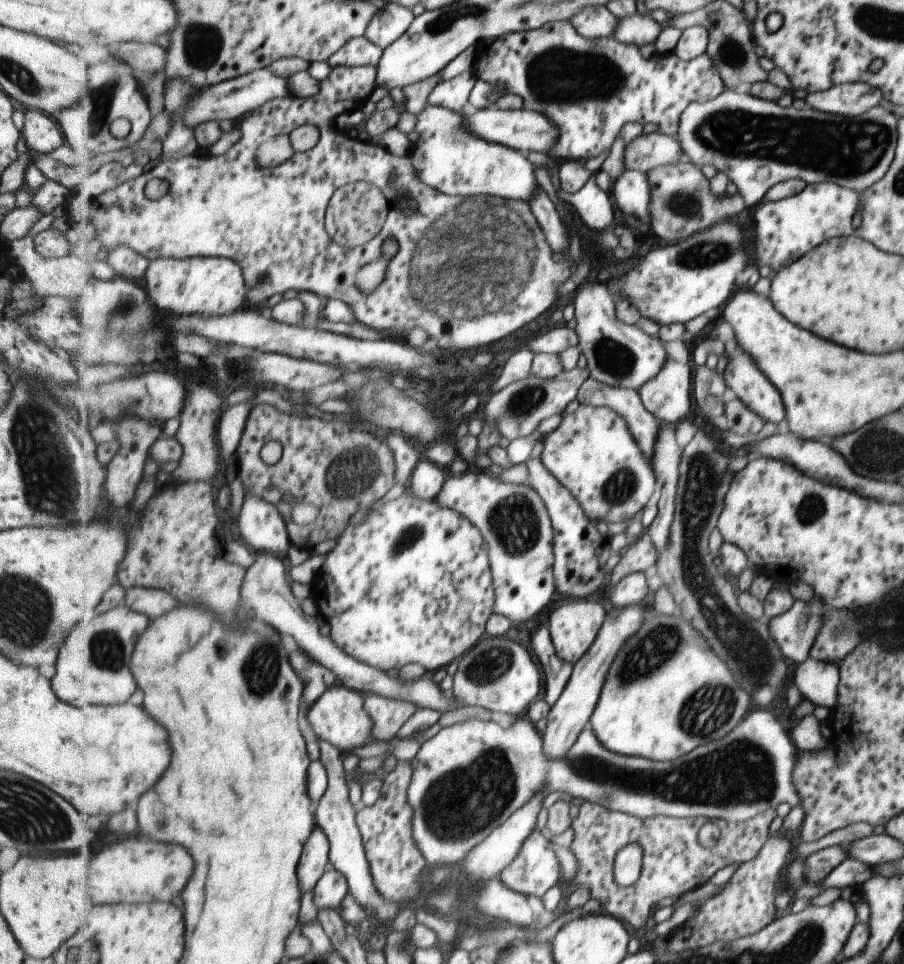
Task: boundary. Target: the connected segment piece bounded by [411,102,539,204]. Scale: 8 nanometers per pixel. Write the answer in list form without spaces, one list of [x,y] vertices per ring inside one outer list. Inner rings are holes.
[[[426,102],[426,107],[415,115],[415,130],[420,137],[411,158],[418,177],[431,188],[460,198],[487,194],[530,204],[534,190],[539,187],[533,164],[522,152],[464,129],[465,113]]]

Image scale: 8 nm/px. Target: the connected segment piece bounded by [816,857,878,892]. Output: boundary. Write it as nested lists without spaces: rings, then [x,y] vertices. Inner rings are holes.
[[[847,857],[843,862],[840,862],[833,870],[827,873],[816,885],[822,892],[827,888],[839,888],[842,890],[846,886],[858,888],[871,877],[878,874],[872,871],[872,866],[862,863],[859,859],[851,859]]]

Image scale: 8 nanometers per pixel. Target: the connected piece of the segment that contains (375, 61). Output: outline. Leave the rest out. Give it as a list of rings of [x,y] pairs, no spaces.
[[[367,37],[352,38],[341,50],[338,50],[327,62],[335,67],[378,66],[384,50]]]

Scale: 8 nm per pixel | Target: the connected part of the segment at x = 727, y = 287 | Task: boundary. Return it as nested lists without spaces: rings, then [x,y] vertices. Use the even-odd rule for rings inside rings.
[[[729,220],[718,222],[708,229],[695,233],[689,239],[666,244],[662,248],[650,250],[641,260],[641,264],[633,268],[623,277],[617,278],[613,284],[608,284],[616,296],[627,297],[642,316],[657,322],[661,327],[671,323],[683,323],[693,320],[699,314],[712,315],[719,312],[725,302],[733,296],[737,276],[743,272],[747,264],[747,252],[743,246],[743,227]]]

